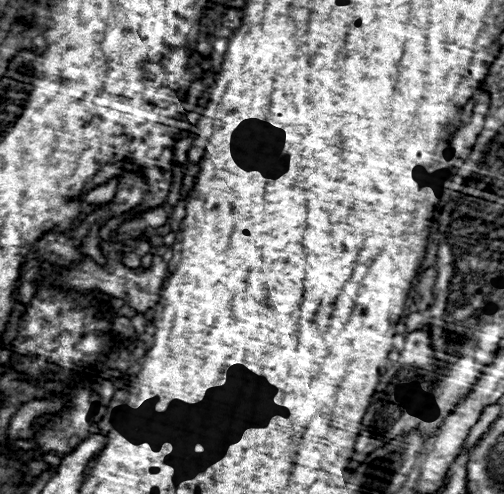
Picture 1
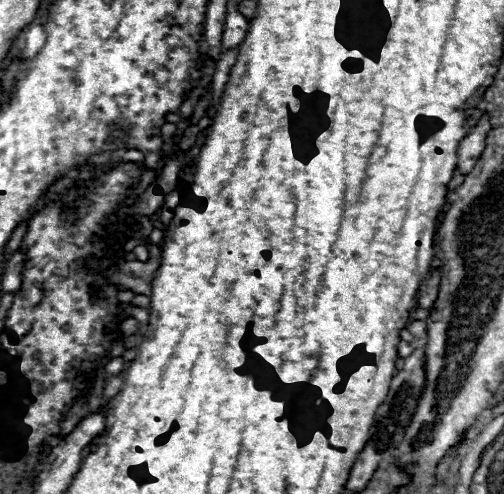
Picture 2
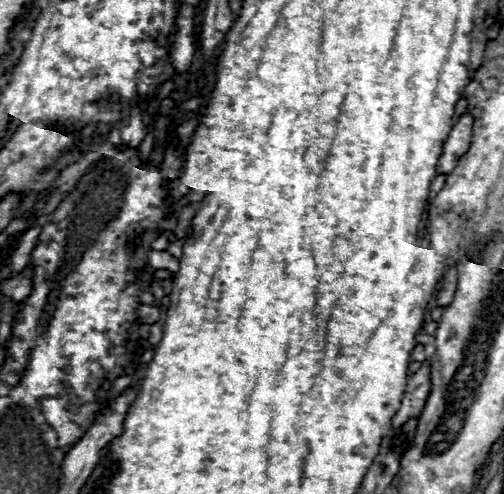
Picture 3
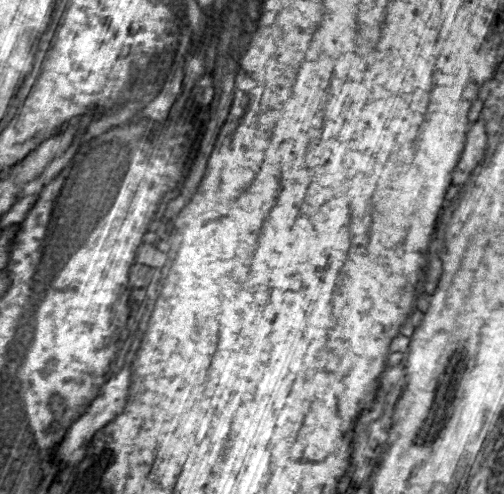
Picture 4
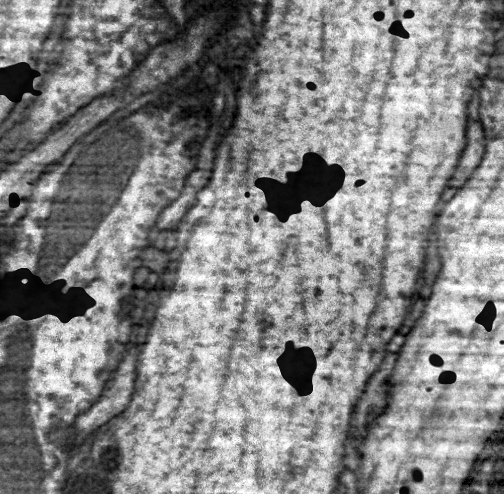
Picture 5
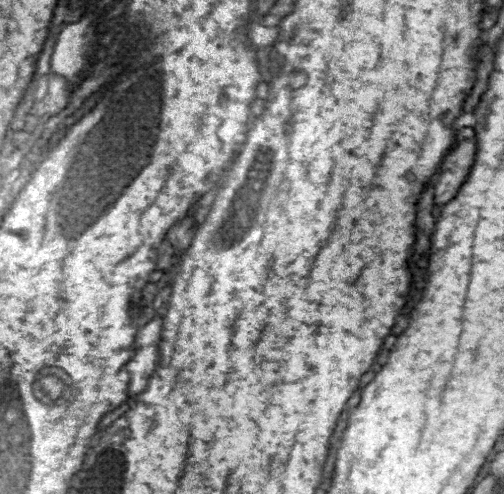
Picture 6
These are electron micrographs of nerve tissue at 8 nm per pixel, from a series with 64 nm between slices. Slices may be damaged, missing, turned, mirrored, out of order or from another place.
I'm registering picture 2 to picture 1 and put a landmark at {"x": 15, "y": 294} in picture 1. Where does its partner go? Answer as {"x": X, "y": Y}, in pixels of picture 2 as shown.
{"x": 10, "y": 282}

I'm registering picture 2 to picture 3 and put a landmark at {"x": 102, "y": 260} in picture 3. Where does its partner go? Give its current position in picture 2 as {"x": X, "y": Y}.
{"x": 86, "y": 255}

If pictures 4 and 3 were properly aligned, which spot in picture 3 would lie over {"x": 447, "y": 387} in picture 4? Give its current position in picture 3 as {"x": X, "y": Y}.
{"x": 463, "y": 392}

